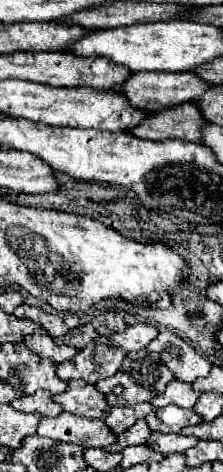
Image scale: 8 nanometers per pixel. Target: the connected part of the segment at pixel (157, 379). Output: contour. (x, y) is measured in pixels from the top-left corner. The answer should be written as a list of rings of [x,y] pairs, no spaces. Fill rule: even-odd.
[[[138,350],[124,358],[122,368],[114,376],[96,382],[96,388],[104,392],[110,406],[136,406],[140,402],[150,402],[154,396],[164,392],[166,384],[172,382],[172,378],[172,372],[160,362],[160,358],[156,358],[156,354],[150,354],[148,350]],[[114,386],[122,386],[122,392],[118,396],[112,392]]]

